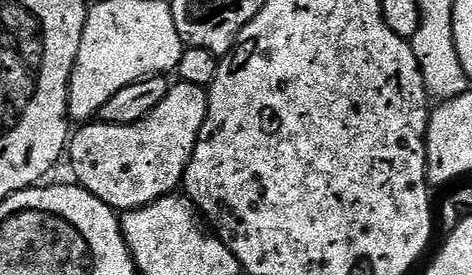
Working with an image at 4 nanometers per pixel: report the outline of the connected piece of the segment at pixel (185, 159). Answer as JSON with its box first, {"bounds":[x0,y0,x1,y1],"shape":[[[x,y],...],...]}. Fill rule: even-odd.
{"bounds":[69,80,207,211],"shape":[[[176,80],[168,88],[165,99],[161,99],[161,103],[157,103],[157,107],[153,107],[153,111],[149,111],[149,115],[137,123],[132,125],[87,123],[76,128],[79,130],[76,133],[74,130],[69,141],[69,157],[71,153],[74,180],[116,211],[140,209],[157,199],[174,194],[183,184],[183,176],[193,155],[193,147],[201,135],[206,114],[207,89]]]}

